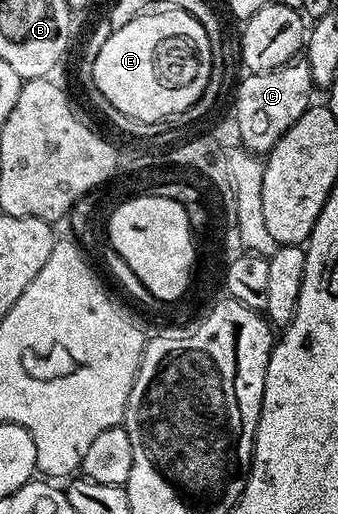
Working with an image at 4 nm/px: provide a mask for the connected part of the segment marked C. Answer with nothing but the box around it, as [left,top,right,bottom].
[232,58,315,154]

